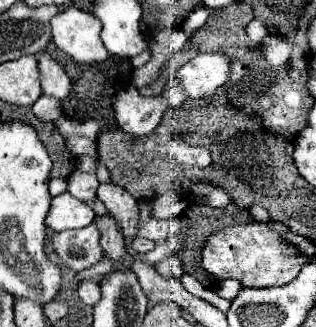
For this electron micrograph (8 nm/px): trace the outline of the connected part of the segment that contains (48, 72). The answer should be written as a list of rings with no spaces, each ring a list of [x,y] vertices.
[[[41,52],[37,56],[39,60],[39,72],[41,72],[41,86],[47,96],[53,96],[57,100],[67,100],[71,92],[71,82],[63,70],[61,64],[57,64],[47,52]]]

